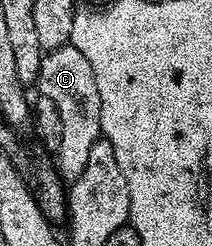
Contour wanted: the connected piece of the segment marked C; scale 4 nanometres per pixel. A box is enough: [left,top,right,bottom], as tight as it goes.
[35,44,101,183]

